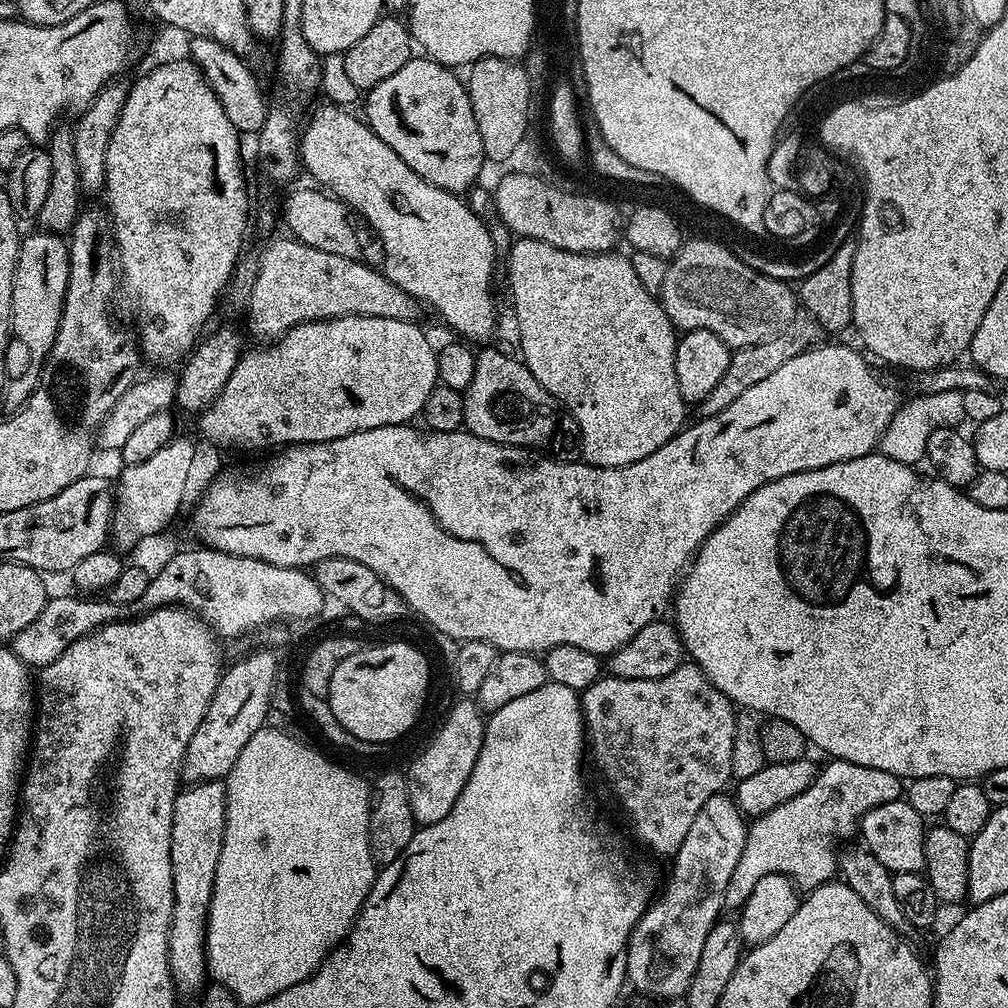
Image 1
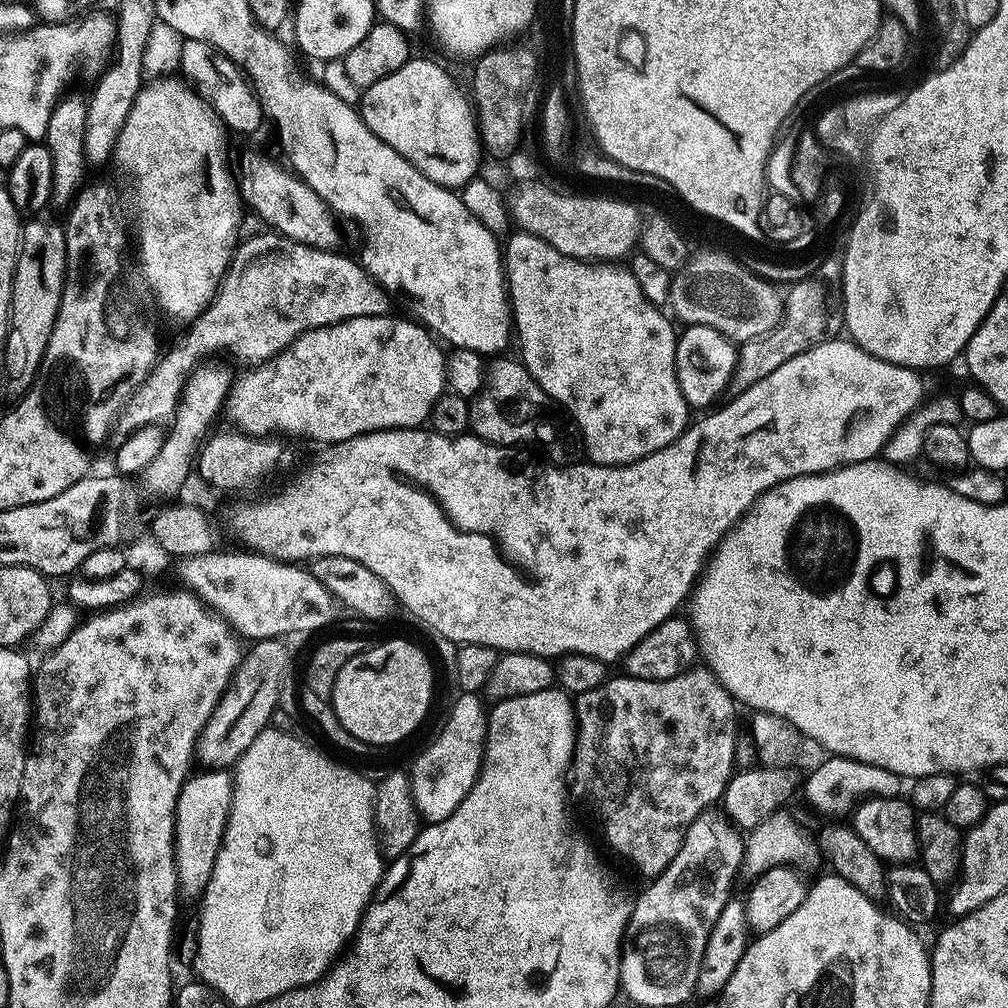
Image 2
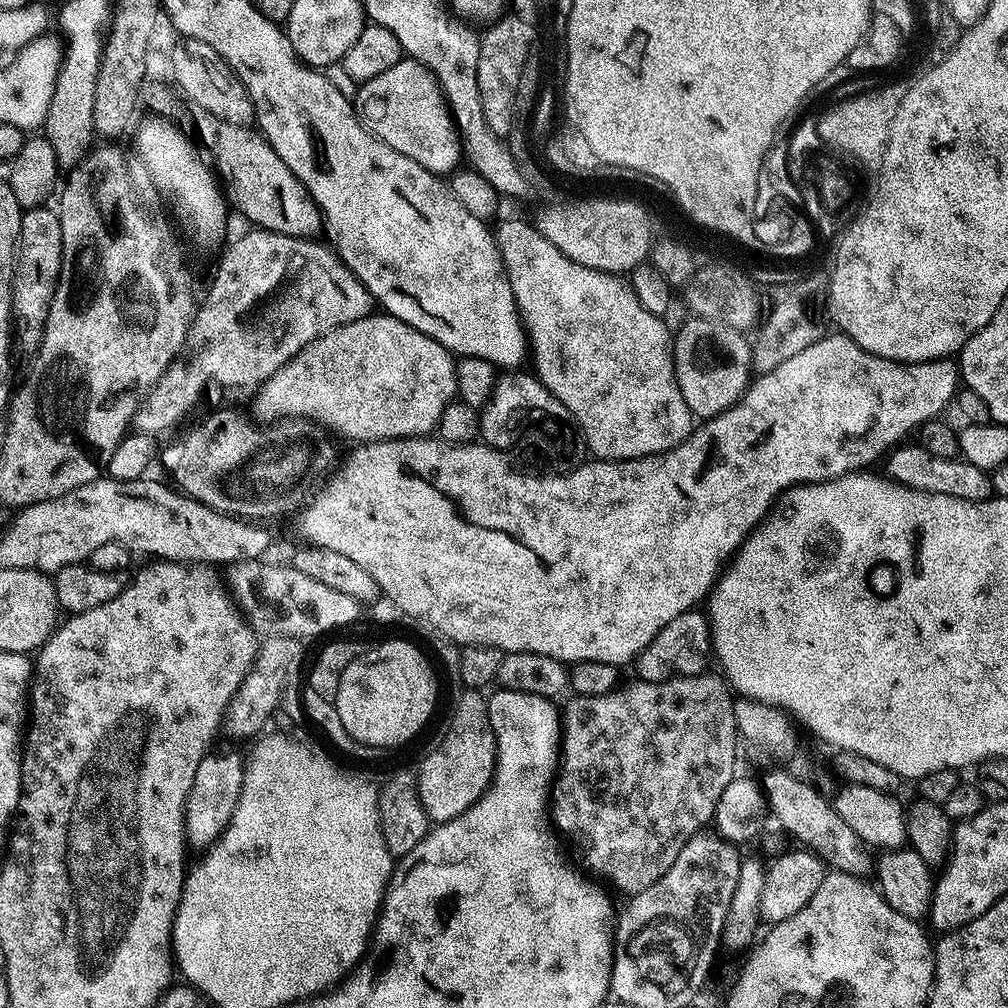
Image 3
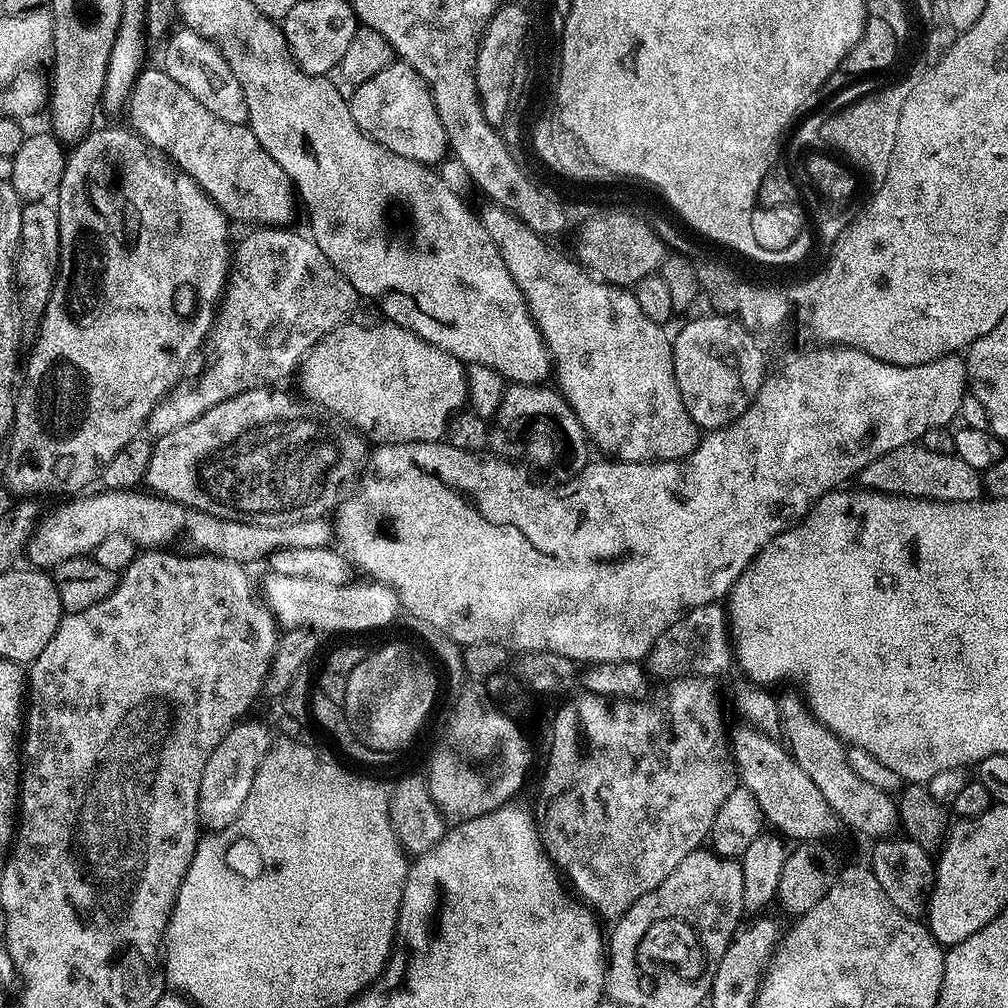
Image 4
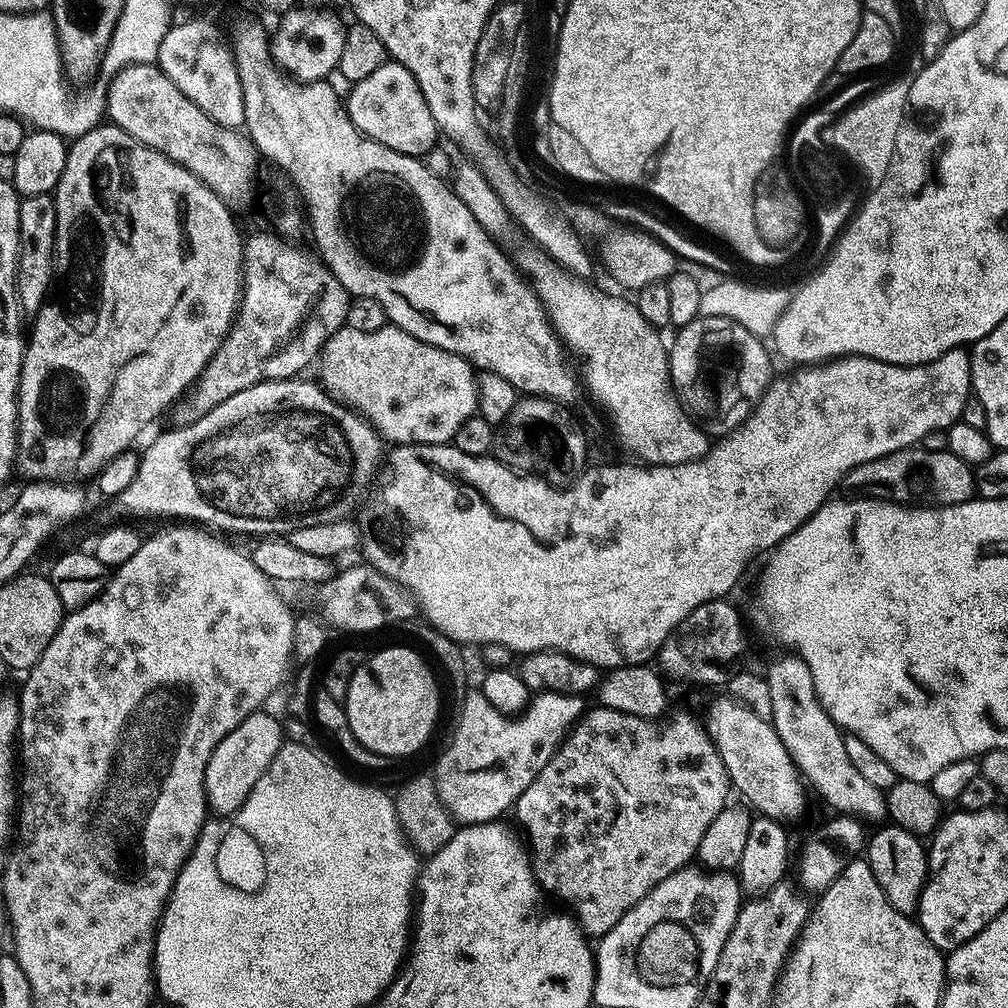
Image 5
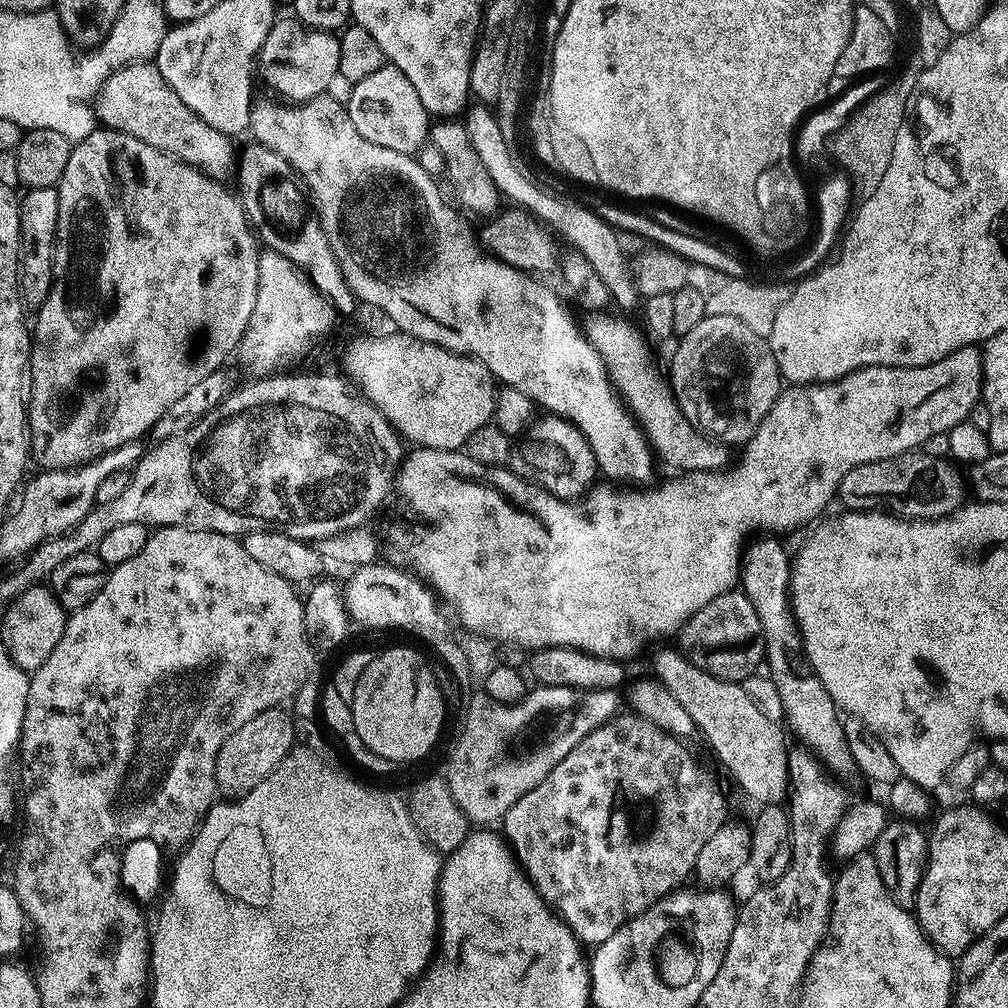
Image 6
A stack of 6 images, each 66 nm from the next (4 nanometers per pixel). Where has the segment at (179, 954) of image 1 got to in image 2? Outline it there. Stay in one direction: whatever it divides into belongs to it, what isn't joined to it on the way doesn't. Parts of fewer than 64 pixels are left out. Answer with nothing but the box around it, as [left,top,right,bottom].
[176,767,233,886]

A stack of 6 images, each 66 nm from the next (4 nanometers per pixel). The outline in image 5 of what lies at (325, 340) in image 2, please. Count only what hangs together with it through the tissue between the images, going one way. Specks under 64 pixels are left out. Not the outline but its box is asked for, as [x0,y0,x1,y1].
[318,326,480,444]

